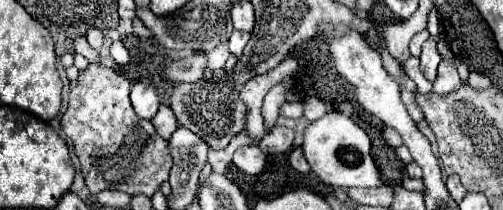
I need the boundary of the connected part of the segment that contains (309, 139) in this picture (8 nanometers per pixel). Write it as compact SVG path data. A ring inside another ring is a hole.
M327 112L323 118L313 120L303 130L303 154L315 172L325 184L339 188L373 188L383 184L379 178L379 170L371 158L371 140L369 136L345 114ZM351 158L351 160L349 160Z

